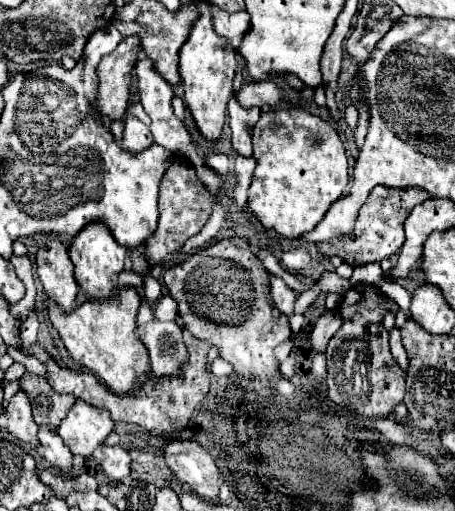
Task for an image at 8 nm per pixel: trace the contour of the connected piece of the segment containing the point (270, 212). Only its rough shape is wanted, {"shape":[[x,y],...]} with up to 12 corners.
{"shape":[[291,106],[252,129],[248,207],[296,239],[349,183],[338,131]]}

